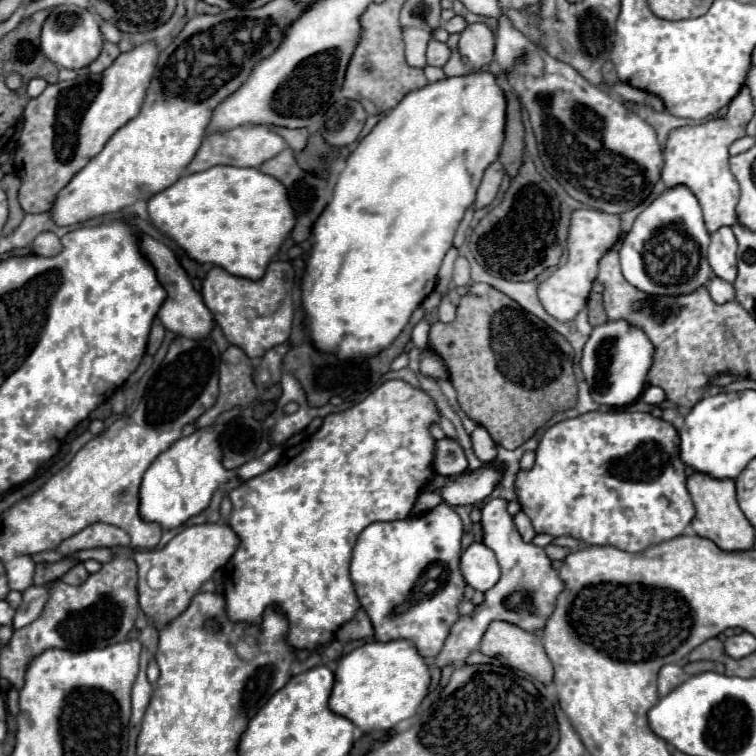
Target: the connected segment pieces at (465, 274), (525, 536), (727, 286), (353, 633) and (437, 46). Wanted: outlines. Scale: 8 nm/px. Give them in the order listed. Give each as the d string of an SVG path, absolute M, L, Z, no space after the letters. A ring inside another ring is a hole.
M457 257L455 261L455 271L453 271L453 283L457 287L469 283L469 261L465 257Z
M519 511L519 513L513 517L513 521L515 521L515 527L517 527L521 539L523 539L525 543L529 543L529 541L535 537L535 531L533 531L533 527L531 527L531 523L529 523L529 517L527 517L523 511Z
M713 277L707 285L707 291L711 295L711 299L719 305L723 303L729 303L729 301L735 301L735 287L729 283L729 281L723 281L719 277Z
M359 609L357 615L337 631L335 639L341 641L341 643L347 643L347 641L367 639L367 637L371 637L371 635L373 635L373 625L371 625L367 613L365 613L363 609Z
M431 39L429 47L427 47L427 65L435 65L435 67L443 67L451 57L451 51L445 43Z

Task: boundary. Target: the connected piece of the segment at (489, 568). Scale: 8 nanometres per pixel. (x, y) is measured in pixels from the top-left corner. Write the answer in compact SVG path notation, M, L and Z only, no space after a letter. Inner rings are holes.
M471 543L461 555L461 573L475 591L487 591L499 581L499 567L493 551L483 543Z

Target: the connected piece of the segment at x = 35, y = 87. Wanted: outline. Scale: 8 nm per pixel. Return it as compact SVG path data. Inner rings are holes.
M34 78L27 85L27 94L30 98L38 97L47 87L48 83L42 78Z

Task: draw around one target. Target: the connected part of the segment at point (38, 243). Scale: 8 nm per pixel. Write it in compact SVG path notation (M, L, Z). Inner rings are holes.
M43 231L35 237L31 247L33 247L33 253L43 255L43 257L57 255L57 251L61 251L61 239L53 231Z

